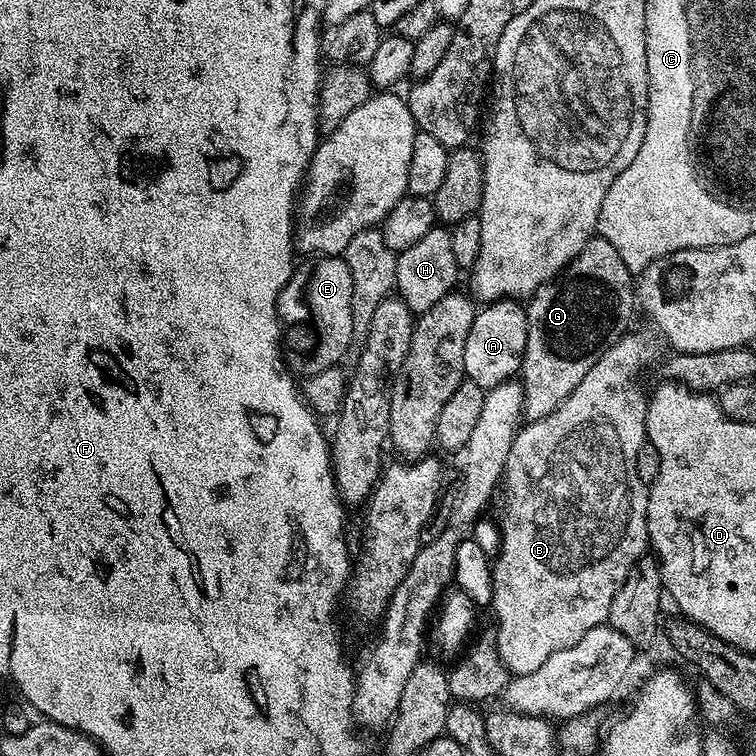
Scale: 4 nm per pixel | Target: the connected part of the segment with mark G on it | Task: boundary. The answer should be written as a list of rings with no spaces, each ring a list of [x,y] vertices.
[[[599,234],[592,237],[582,246],[568,267],[554,280],[533,292],[526,304],[528,329],[526,330],[526,350],[524,365],[520,367],[519,379],[524,386],[524,420],[546,418],[570,394],[574,394],[574,386],[586,378],[586,374],[602,358],[602,354],[611,344],[617,344],[621,336],[629,331],[628,323],[632,320],[632,304],[634,308],[634,273],[622,262],[618,250],[610,246]]]

